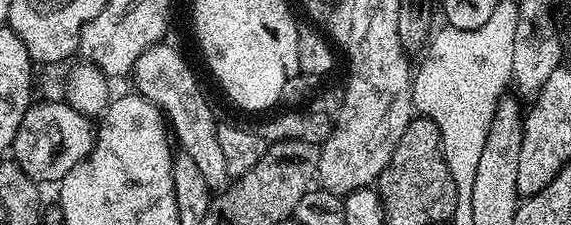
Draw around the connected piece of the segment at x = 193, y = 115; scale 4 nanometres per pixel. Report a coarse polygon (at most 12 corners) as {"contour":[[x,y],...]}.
{"contour":[[162,41],[134,65],[209,188],[230,182],[218,116],[188,61]]}

